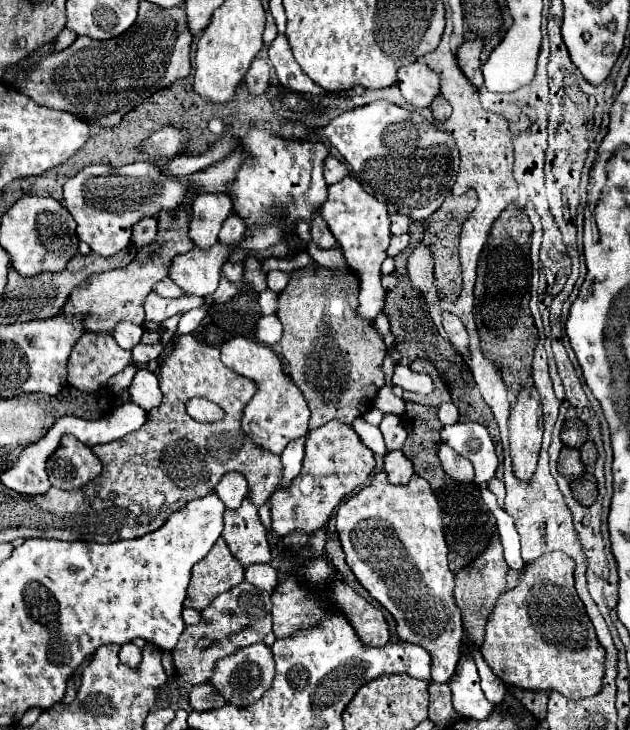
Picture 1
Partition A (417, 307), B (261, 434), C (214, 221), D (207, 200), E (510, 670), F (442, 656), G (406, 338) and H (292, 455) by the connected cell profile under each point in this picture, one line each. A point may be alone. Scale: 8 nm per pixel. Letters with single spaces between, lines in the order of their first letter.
A G
B
C D
E
F
H

